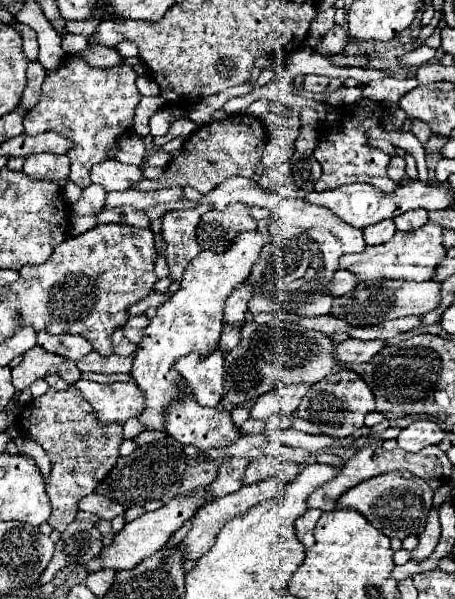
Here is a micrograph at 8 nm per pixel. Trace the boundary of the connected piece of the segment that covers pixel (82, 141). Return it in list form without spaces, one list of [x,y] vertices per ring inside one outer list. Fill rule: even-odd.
[[[66,57],[64,63],[56,71],[50,71],[46,75],[38,105],[34,105],[34,109],[24,117],[24,129],[26,129],[24,133],[38,135],[40,131],[56,131],[62,137],[74,141],[76,147],[70,149],[70,153],[68,153],[70,163],[72,163],[70,181],[74,181],[78,187],[84,189],[90,185],[92,165],[106,161],[108,153],[114,149],[116,139],[132,129],[134,109],[140,103],[140,99],[142,99],[142,95],[136,89],[136,73],[132,71],[132,67],[128,63],[116,65],[114,69],[92,69],[78,57]]]

